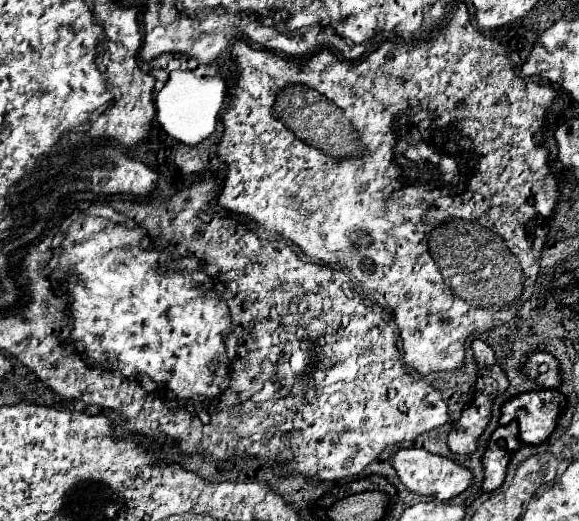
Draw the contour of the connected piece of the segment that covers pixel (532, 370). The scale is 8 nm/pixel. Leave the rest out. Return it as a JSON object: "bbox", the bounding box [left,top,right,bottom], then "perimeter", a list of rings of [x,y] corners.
{"bbox":[525,353,561,389],"perimeter":[[[531,353],[525,373],[541,387],[557,389],[561,385],[561,363],[551,353]]]}

